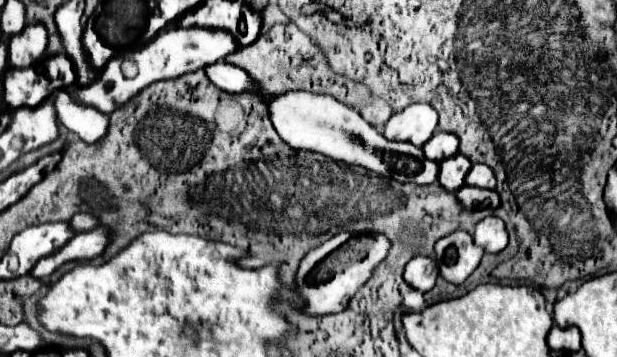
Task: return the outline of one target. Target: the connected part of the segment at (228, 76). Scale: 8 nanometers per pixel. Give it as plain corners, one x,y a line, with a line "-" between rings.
216,61
212,65
206,65
204,71
206,71
206,77
222,91
242,93
242,91
248,91
248,89
256,89
250,83
250,77
246,75
246,71
242,71
240,67
230,65
230,63

